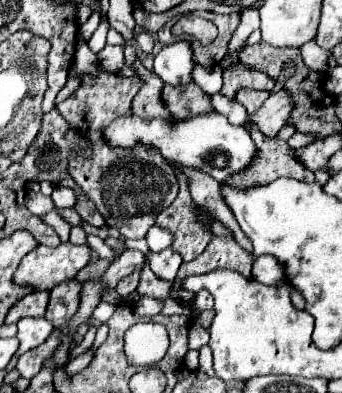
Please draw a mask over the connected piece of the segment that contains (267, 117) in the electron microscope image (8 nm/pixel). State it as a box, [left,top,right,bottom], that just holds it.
[245,90,293,136]

